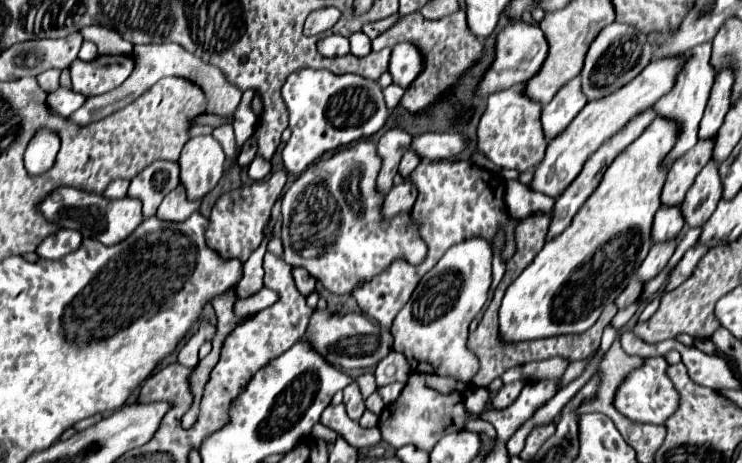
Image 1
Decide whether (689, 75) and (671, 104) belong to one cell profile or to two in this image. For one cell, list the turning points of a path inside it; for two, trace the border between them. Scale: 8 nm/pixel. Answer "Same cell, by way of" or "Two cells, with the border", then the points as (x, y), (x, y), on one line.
Same cell, by way of (671, 103)

